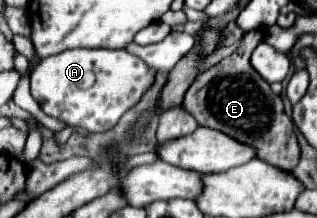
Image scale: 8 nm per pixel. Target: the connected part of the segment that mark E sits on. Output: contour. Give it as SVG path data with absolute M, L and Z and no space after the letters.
M261 29L247 31L243 35L243 43L239 49L225 57L215 67L197 75L191 87L185 93L183 107L197 119L199 125L223 131L229 137L245 143L247 147L255 147L257 159L279 167L281 171L291 173L299 163L299 143L295 135L295 125L291 117L285 113L283 99L275 95L269 83L259 77L259 73L251 67L253 49L265 39Z

